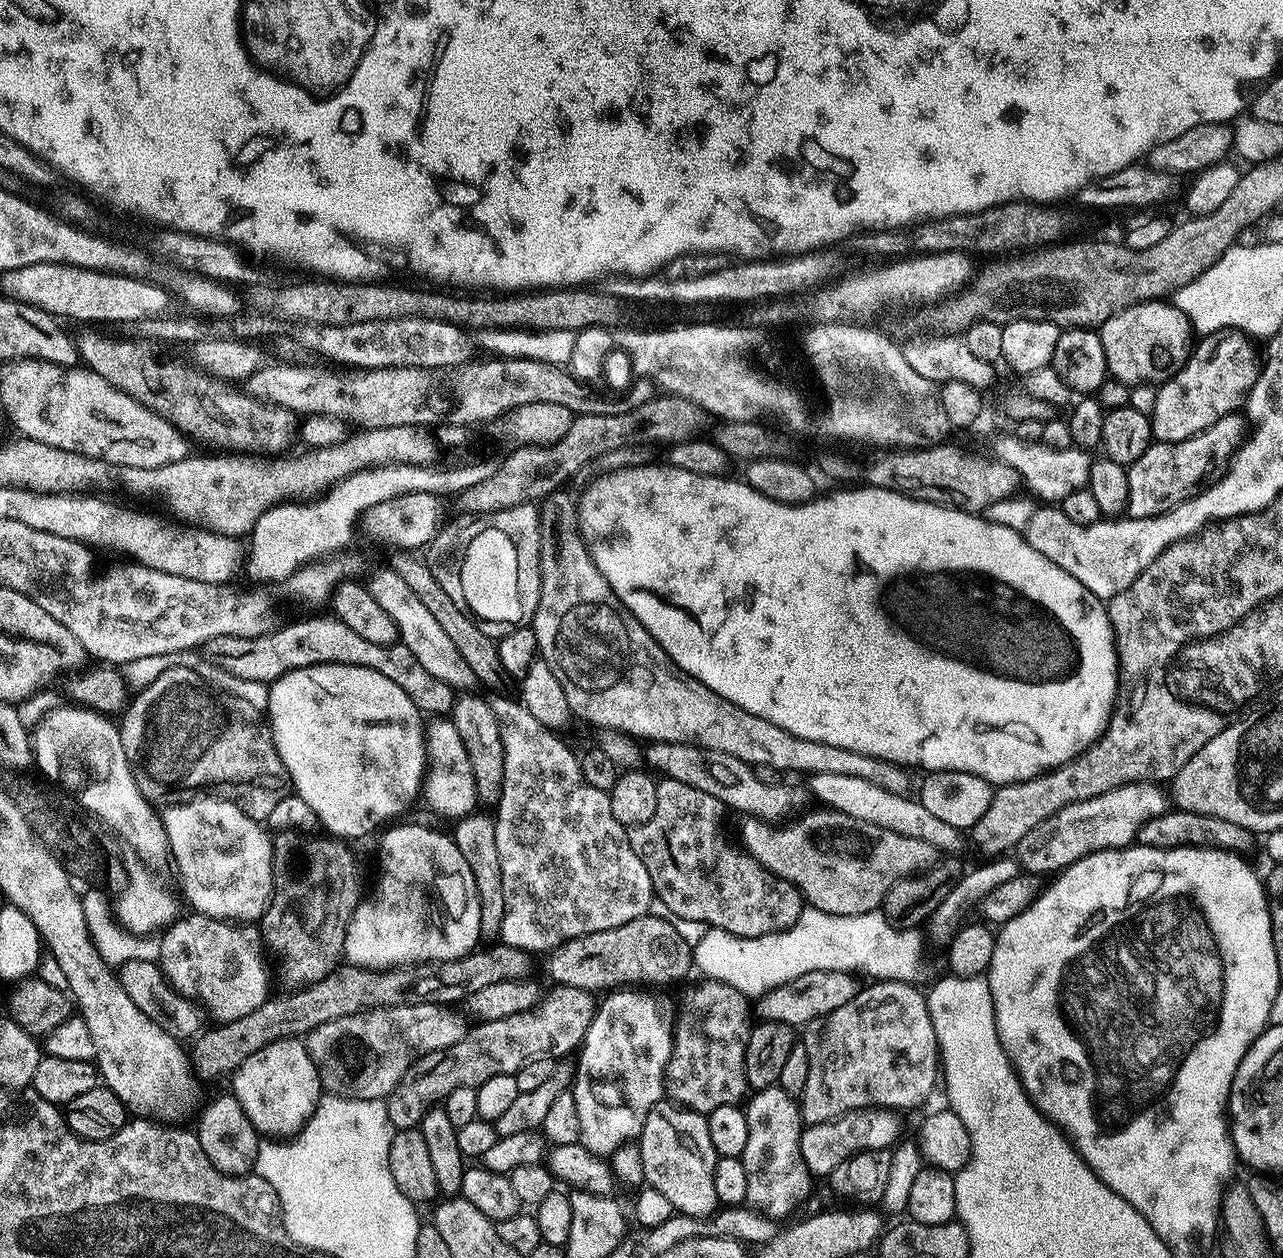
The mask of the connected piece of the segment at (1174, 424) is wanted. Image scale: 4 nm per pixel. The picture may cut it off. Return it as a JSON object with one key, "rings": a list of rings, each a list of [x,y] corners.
{"rings":[[[1205,335],[1201,339],[1204,341],[1193,347],[1188,361],[1179,372],[1155,389],[1156,402],[1150,419],[1152,435],[1159,443],[1182,442],[1214,426],[1218,418],[1239,413],[1243,404],[1245,407],[1246,397],[1260,377],[1261,365],[1252,364],[1252,356],[1244,352],[1242,341],[1234,341],[1229,348],[1224,344],[1216,348],[1216,339],[1215,335]]]}

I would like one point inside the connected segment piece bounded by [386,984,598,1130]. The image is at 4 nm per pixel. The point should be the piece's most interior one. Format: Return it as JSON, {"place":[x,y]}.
{"place":[556,1024]}

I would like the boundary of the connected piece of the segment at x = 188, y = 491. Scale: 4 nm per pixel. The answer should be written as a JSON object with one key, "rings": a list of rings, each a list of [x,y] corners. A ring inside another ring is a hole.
{"rings":[[[189,454],[184,460],[170,462],[168,465],[153,469],[121,467],[115,474],[116,480],[132,496],[141,496],[144,500],[157,500],[173,512],[177,521],[188,526],[202,528],[206,532],[215,532],[218,536],[244,538],[251,533],[262,514],[280,505],[277,500],[264,500],[264,488],[268,488],[268,467],[271,461],[256,454],[208,454],[212,456],[195,456]],[[173,480],[176,485],[171,488],[168,483]]]}

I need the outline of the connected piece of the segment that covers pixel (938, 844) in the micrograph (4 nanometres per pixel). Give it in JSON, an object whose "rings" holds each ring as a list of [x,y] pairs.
{"rings":[[[811,773],[807,777],[808,788],[821,800],[821,805],[836,812],[846,814],[864,824],[878,826],[882,830],[894,830],[894,834],[906,834],[906,838],[918,838],[922,842],[930,842],[937,853],[960,854],[964,848],[965,833],[959,828],[948,825],[930,814],[926,806],[922,806],[919,799],[908,794],[894,794],[866,778],[858,778],[850,774],[818,774]]]}

